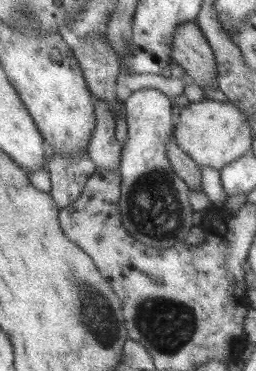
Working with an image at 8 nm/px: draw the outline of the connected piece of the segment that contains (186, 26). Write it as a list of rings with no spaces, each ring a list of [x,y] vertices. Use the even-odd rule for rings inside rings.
[[[197,21],[180,24],[174,42],[172,57],[192,77],[192,83],[198,84],[204,93],[214,89],[218,85],[219,67],[214,50]]]

